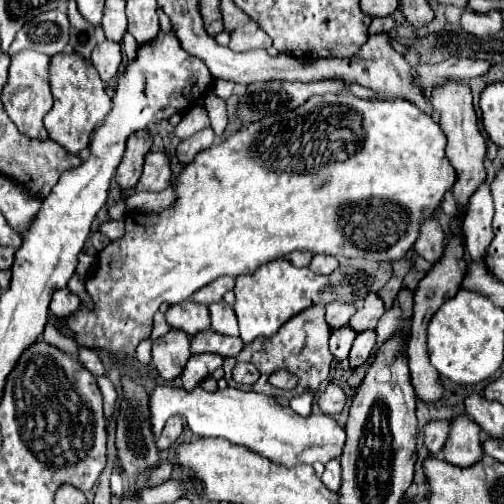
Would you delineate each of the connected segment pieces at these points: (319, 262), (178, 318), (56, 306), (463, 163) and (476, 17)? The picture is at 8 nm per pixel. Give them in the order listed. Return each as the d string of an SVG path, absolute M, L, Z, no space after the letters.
M315 254L313 256L313 262L309 264L309 268L315 272L315 274L331 274L339 268L339 260L335 256L327 256L327 254Z
M185 300L181 304L171 306L165 312L167 324L183 330L187 336L195 336L197 332L203 332L209 328L209 310L203 304L195 304L193 300Z
M63 288L63 290L57 290L51 298L51 312L57 316L57 318L67 318L71 316L73 312L77 312L81 306L81 300L79 296L75 296L69 288Z
M453 80L451 84L445 84L443 88L435 88L431 106L437 110L439 124L447 136L447 158L457 170L457 184L453 186L453 196L457 204L461 206L461 210L465 210L471 192L475 192L475 188L485 180L485 168L483 168L485 140L477 128L477 116L471 104L471 90L469 86L463 86L461 82Z
M465 10L461 16L461 28L473 36L493 36L503 28L503 18L499 12L477 14Z

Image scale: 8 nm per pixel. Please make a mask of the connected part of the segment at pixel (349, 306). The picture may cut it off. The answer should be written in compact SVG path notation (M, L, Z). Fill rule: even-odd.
M331 302L327 304L327 322L331 324L331 328L341 328L343 324L347 324L351 320L351 316L355 314L355 304L353 302Z

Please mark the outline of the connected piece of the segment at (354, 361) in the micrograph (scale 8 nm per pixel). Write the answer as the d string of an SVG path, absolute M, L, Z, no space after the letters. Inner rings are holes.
M367 330L367 332L359 332L355 342L353 342L353 348L349 352L349 364L351 368L357 368L359 364L363 364L371 350L375 348L375 330Z

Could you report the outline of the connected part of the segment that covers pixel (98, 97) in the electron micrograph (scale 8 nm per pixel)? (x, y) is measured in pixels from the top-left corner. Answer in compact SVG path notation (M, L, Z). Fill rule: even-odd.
M59 52L49 60L49 82L55 104L45 116L45 128L49 136L69 152L79 154L89 146L93 130L105 120L111 110L111 98L95 70L95 66L77 52Z

